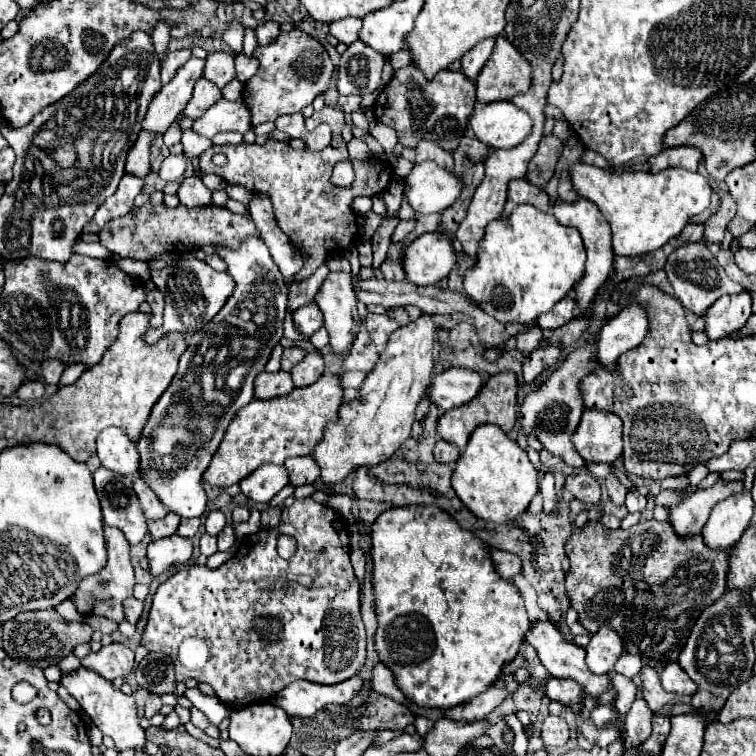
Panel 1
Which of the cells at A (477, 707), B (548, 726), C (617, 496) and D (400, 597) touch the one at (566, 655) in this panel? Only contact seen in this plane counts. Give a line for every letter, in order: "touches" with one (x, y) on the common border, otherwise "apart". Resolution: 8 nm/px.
A: apart
B: apart
C: apart
D: touches (525, 631)

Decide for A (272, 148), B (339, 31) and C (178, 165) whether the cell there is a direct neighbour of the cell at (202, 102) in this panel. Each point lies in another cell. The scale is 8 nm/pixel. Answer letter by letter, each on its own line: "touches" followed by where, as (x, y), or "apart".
A: apart
B: apart
C: apart

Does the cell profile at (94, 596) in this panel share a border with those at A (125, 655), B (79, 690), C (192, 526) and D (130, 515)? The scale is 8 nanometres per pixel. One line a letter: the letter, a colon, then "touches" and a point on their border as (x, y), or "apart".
A: apart
B: apart
C: apart
D: touches (120, 531)

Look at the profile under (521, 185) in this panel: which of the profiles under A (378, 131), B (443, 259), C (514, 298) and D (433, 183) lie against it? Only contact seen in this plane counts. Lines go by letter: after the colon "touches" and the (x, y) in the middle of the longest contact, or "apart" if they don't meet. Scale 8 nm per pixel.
A: apart
B: apart
C: touches (534, 207)
D: apart

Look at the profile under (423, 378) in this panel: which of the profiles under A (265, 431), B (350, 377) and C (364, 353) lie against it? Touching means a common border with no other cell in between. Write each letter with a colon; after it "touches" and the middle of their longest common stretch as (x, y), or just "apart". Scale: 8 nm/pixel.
A: touches (324, 428)
B: touches (363, 381)
C: touches (375, 363)

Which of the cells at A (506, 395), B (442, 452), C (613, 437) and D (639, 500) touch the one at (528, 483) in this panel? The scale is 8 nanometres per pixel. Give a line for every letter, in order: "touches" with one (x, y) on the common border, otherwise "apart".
A: touches (480, 426)
B: touches (458, 458)
C: apart
D: apart

